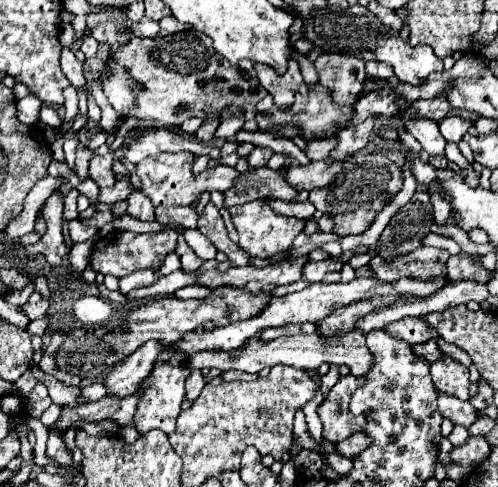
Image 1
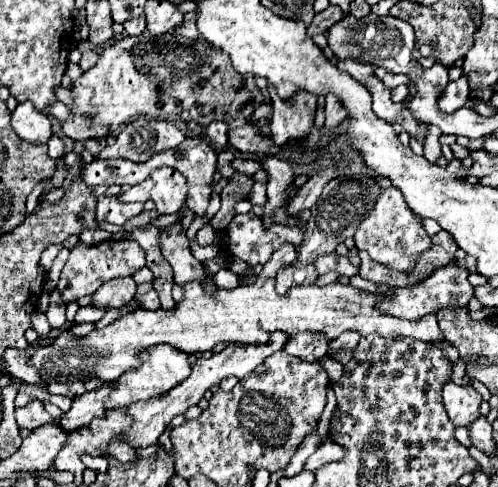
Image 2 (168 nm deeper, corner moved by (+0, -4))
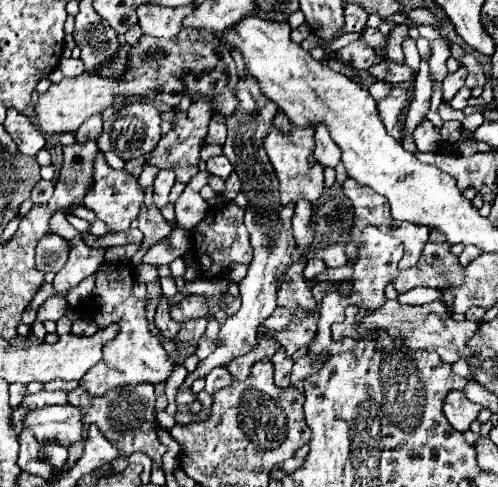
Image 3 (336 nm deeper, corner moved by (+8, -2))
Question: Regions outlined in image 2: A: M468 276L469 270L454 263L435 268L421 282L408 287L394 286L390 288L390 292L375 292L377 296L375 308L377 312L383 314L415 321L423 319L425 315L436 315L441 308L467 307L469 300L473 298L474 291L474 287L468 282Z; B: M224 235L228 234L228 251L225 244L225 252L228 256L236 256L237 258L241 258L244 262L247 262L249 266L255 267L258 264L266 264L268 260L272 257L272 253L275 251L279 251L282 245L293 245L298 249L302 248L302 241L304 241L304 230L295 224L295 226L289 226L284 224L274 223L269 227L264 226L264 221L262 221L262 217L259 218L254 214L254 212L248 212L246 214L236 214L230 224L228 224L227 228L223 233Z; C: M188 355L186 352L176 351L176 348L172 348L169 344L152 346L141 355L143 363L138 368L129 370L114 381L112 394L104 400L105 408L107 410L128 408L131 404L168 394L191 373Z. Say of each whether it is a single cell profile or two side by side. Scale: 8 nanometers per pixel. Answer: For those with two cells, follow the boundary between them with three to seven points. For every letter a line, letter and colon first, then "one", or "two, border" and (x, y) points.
A: one
B: one
C: one

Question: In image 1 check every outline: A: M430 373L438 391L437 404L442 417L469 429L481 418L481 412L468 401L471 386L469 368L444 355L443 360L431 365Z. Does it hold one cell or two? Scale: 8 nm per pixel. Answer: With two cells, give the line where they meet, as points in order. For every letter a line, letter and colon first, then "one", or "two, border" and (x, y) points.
A: two, border (438, 392), (453, 395), (467, 400)

